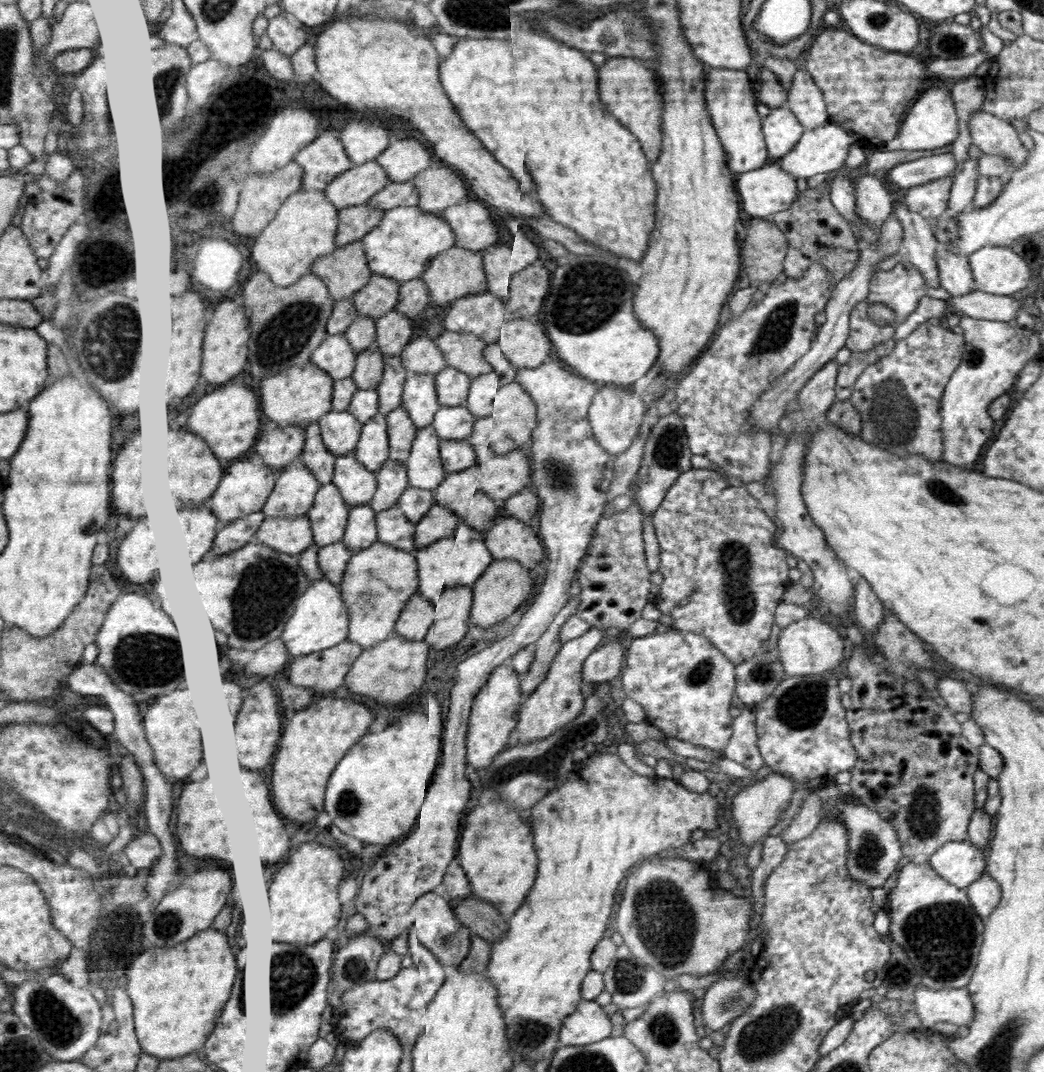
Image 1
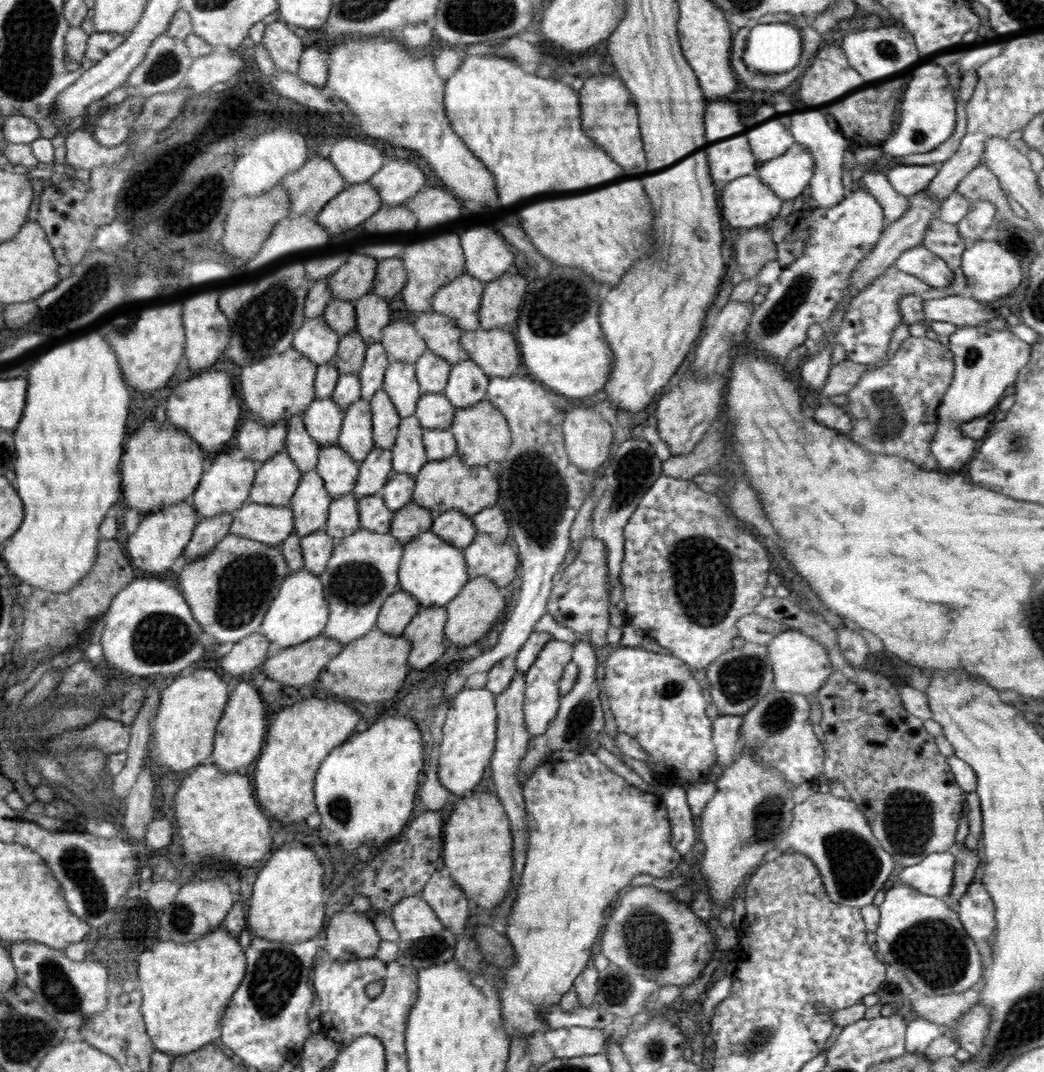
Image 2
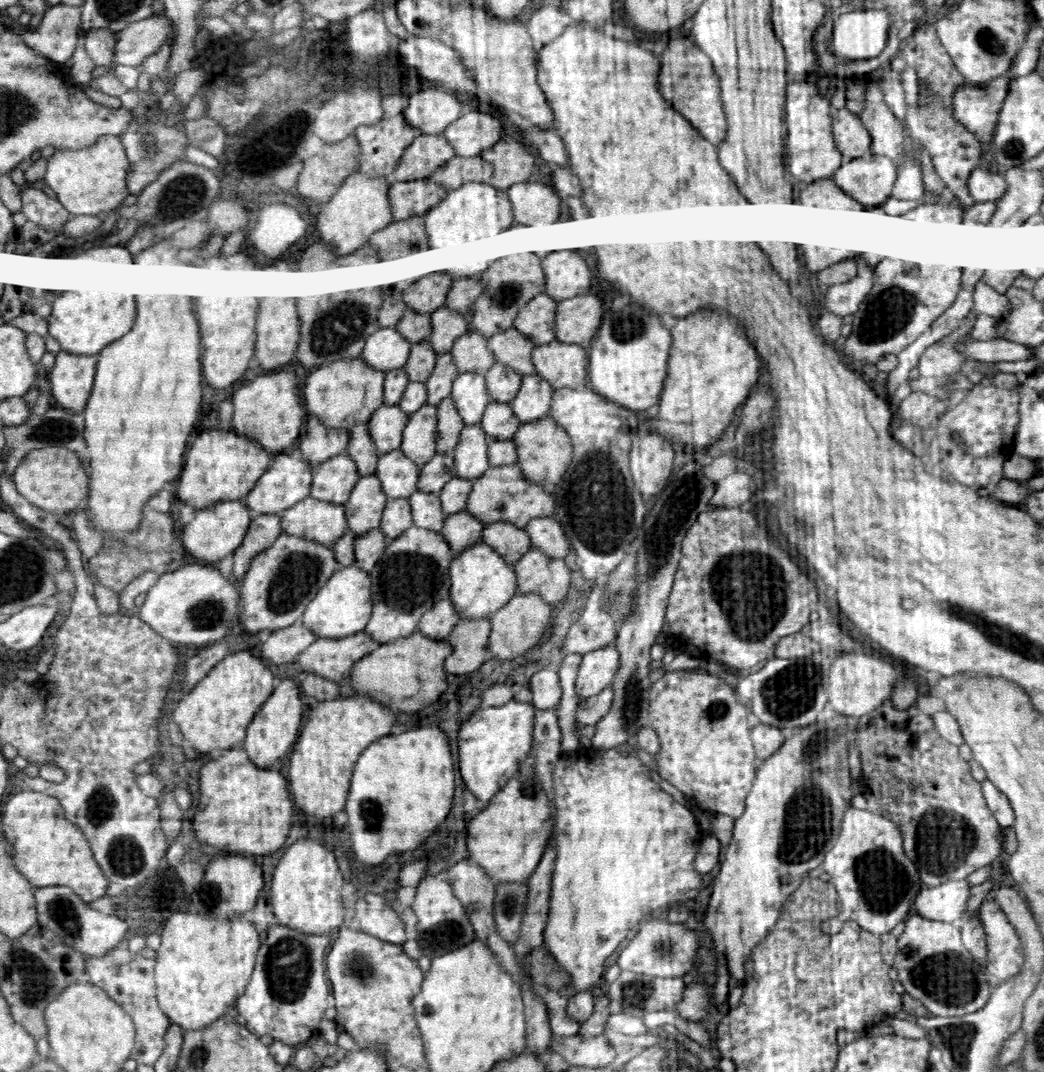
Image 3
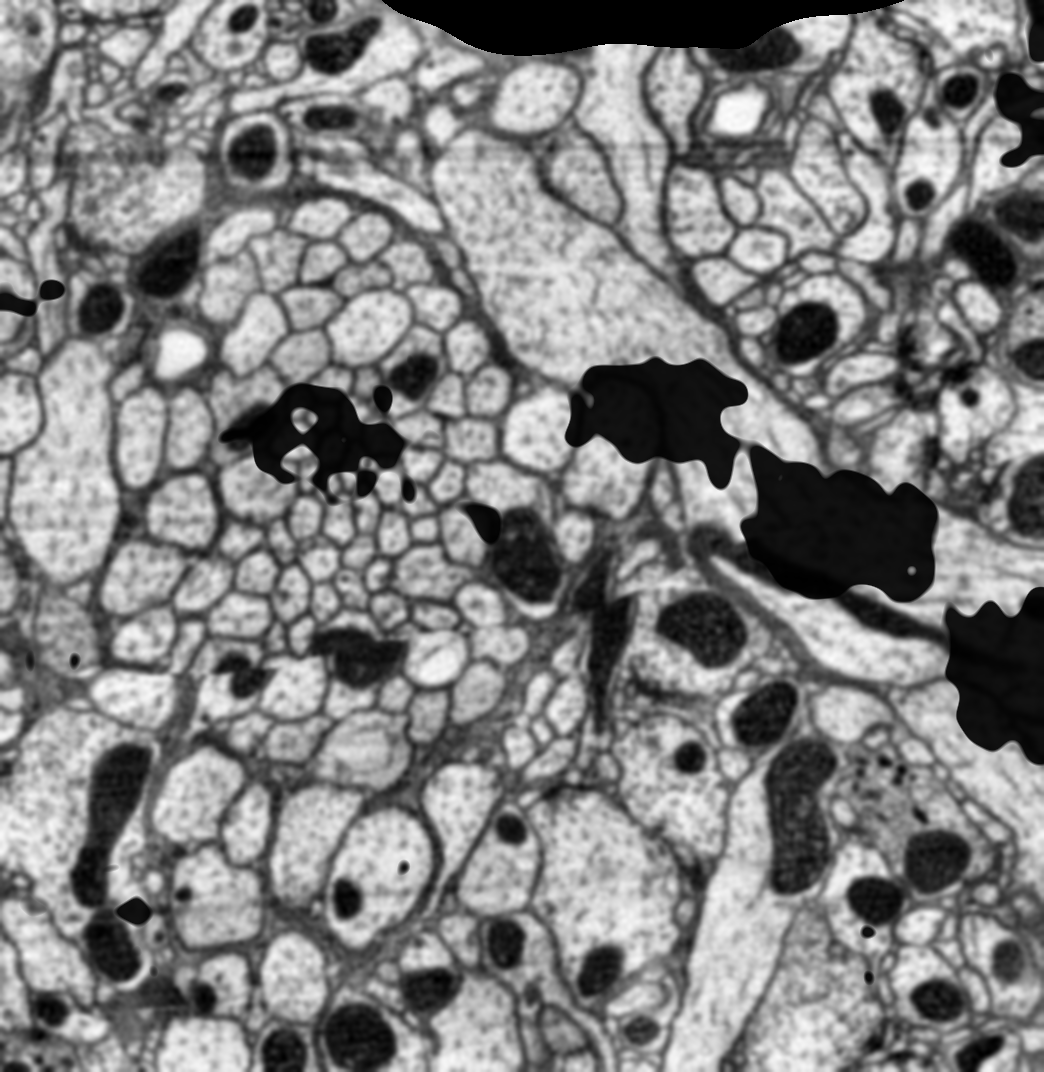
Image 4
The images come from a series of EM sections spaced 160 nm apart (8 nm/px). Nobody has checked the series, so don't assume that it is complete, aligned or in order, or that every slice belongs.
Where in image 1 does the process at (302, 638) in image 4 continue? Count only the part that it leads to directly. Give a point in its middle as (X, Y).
(333, 560)

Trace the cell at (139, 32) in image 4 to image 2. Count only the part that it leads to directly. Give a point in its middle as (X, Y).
(121, 8)

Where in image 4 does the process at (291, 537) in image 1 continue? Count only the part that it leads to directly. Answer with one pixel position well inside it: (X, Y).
(243, 615)

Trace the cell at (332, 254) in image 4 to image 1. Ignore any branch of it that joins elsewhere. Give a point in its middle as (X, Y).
(357, 187)

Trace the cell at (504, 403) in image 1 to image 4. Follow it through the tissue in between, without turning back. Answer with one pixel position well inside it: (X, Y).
(465, 528)

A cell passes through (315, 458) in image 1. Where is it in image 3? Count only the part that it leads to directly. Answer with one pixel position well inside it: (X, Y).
(362, 450)

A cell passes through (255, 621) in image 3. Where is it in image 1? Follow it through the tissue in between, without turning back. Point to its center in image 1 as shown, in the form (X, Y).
(250, 595)

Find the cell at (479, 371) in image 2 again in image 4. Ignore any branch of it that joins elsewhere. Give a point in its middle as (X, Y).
(448, 486)

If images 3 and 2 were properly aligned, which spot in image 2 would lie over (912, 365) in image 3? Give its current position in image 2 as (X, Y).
(840, 332)

